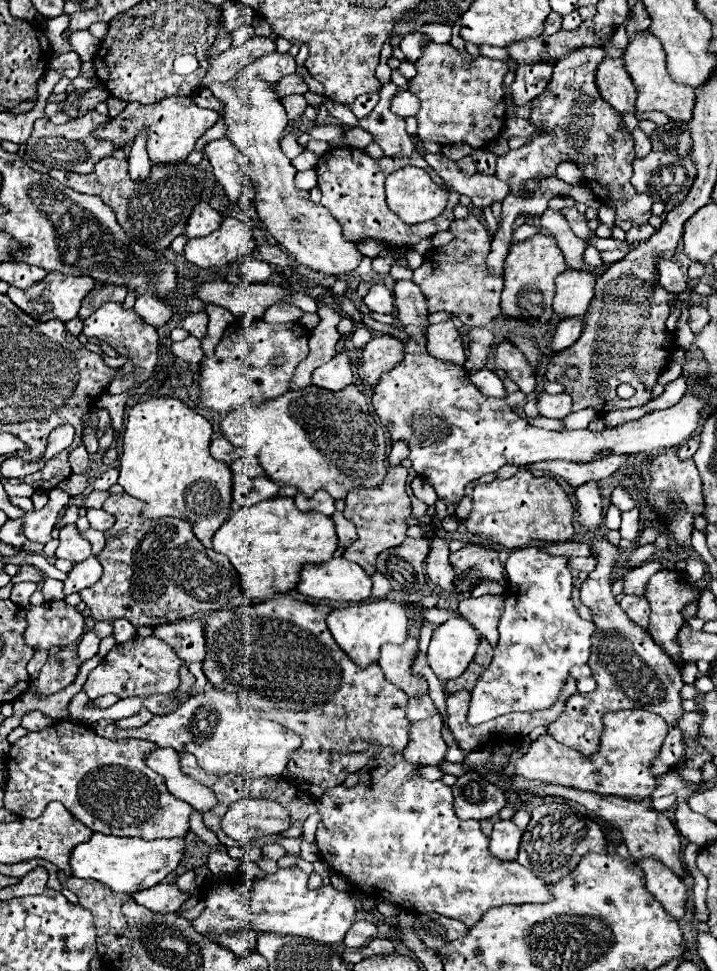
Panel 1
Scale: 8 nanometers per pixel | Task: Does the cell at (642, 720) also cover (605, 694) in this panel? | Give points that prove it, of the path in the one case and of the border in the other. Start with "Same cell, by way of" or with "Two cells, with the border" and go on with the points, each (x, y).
Two cells, with the border (600, 739), (601, 730), (603, 729), (601, 718), (607, 712), (645, 709), (652, 713), (660, 714), (660, 717), (667, 721), (669, 727), (659, 756)

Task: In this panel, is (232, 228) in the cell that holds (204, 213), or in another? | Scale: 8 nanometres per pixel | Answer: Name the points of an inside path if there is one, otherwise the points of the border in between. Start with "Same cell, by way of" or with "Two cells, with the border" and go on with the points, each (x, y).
Two cells, with the border (189, 239), (203, 237), (212, 233), (212, 231), (215, 231), (222, 224), (222, 221), (225, 219), (226, 214)

